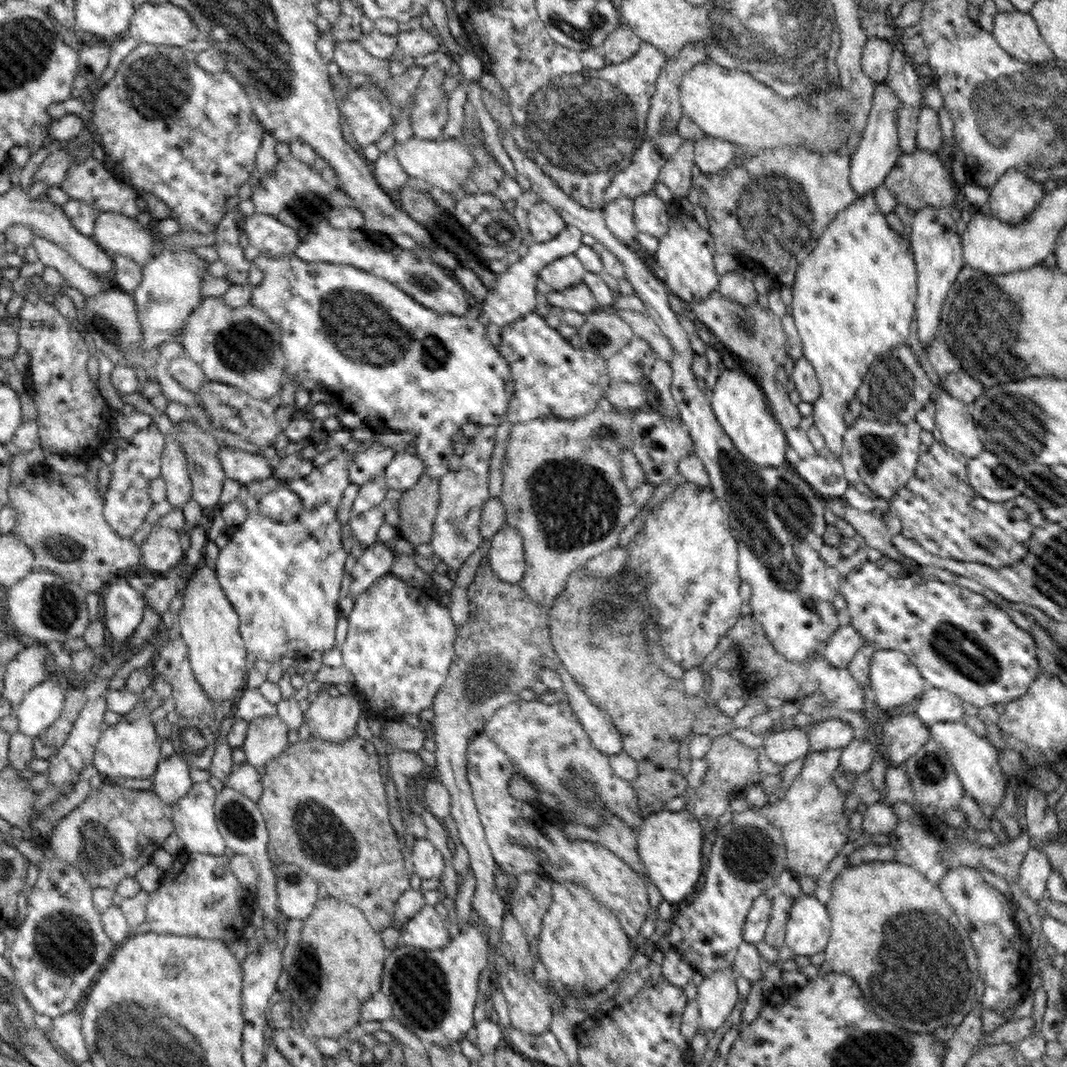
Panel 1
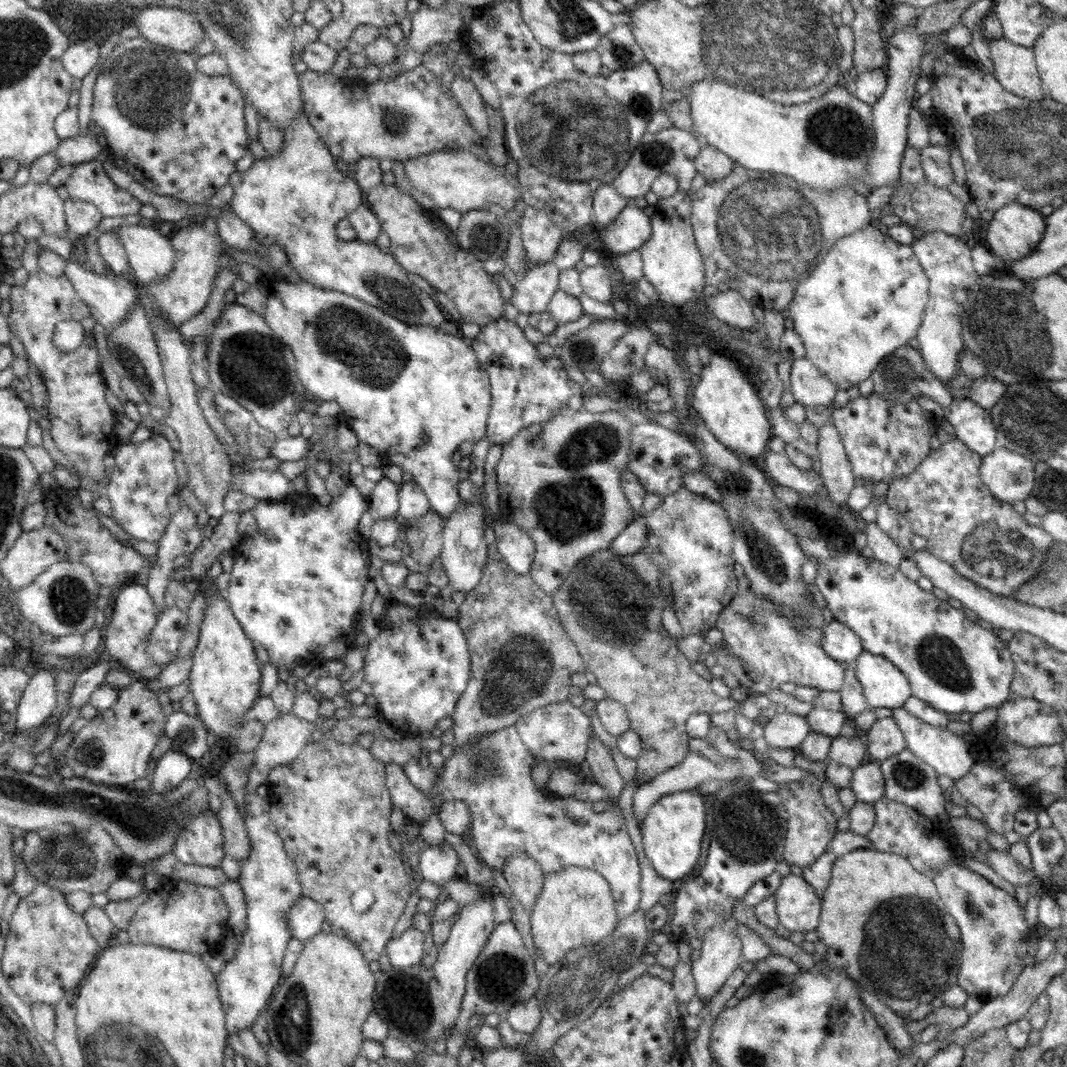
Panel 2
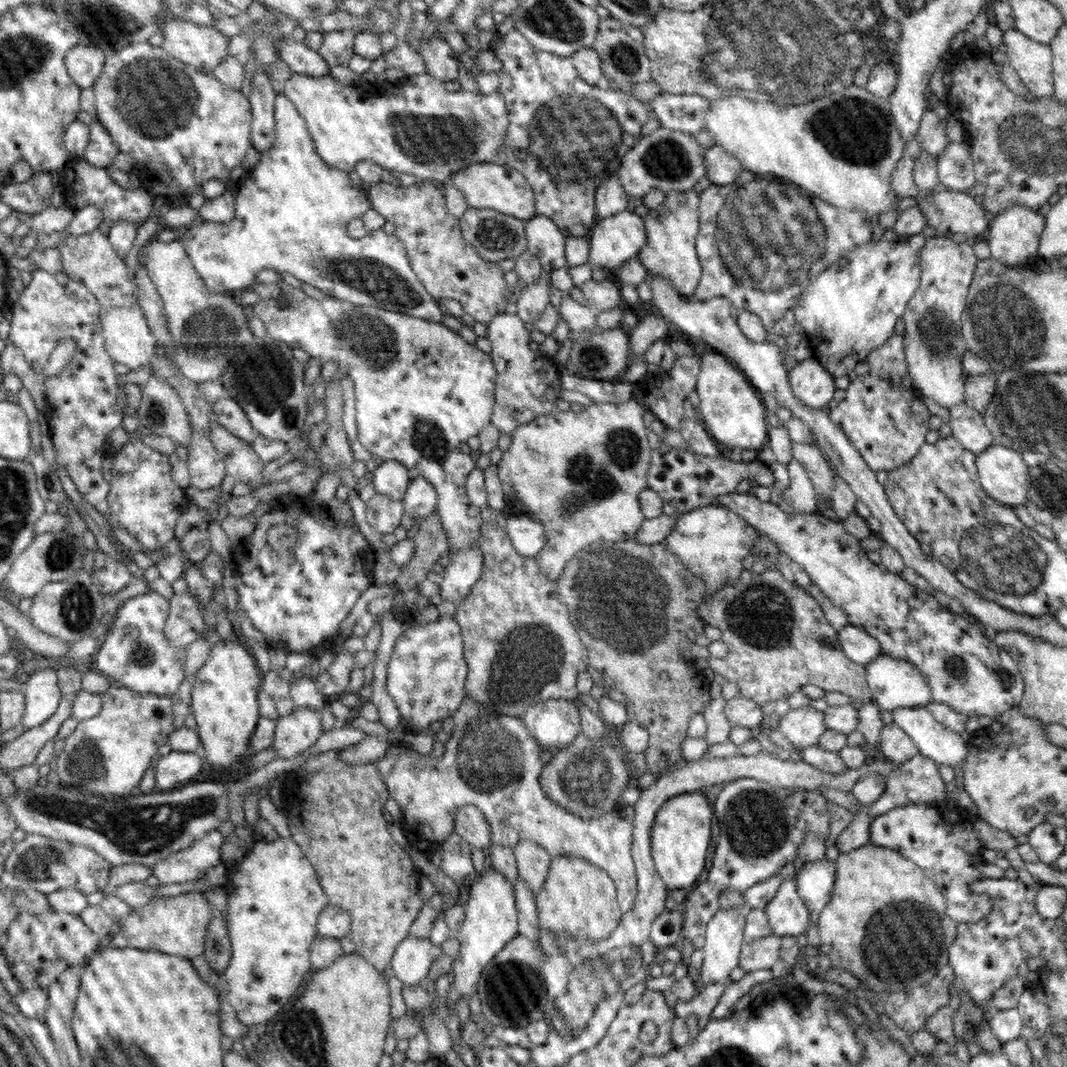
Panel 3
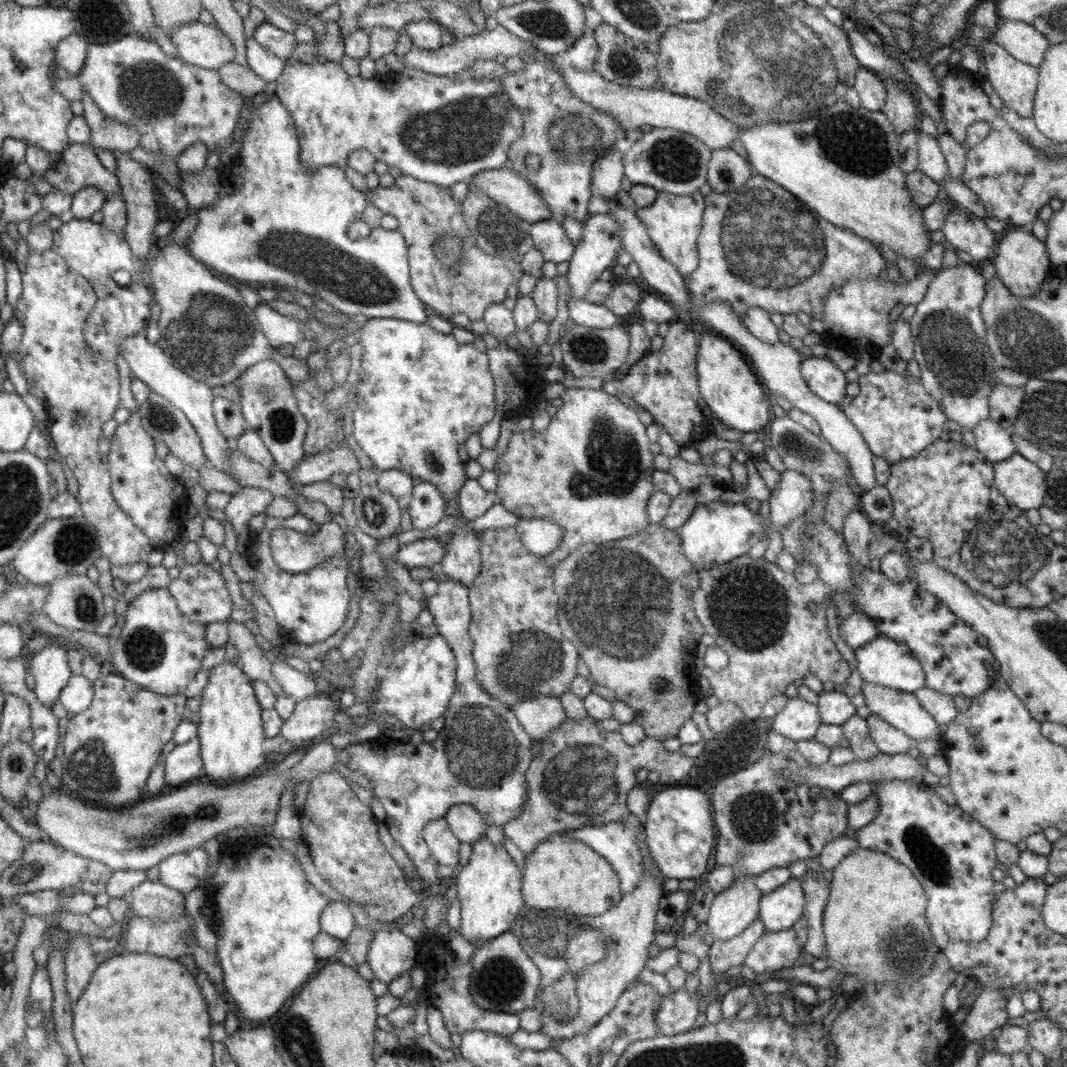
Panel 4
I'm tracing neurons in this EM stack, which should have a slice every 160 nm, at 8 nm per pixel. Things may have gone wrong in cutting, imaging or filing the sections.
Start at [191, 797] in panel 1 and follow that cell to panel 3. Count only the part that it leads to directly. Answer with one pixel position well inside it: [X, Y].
[191, 864]

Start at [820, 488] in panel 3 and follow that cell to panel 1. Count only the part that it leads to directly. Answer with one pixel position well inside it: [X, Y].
[759, 337]

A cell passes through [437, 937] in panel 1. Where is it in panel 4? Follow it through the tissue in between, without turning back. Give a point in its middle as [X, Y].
[391, 954]

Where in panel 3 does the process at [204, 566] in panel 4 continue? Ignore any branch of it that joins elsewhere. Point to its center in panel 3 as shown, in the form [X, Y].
[183, 626]

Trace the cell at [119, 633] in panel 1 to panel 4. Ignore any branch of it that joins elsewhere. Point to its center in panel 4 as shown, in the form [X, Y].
[159, 649]

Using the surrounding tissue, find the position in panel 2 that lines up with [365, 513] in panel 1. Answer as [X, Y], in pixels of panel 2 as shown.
[376, 534]

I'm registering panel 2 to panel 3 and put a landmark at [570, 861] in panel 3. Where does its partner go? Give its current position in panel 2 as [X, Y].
[563, 854]

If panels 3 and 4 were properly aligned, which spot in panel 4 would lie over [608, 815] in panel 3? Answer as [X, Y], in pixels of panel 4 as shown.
[603, 812]

